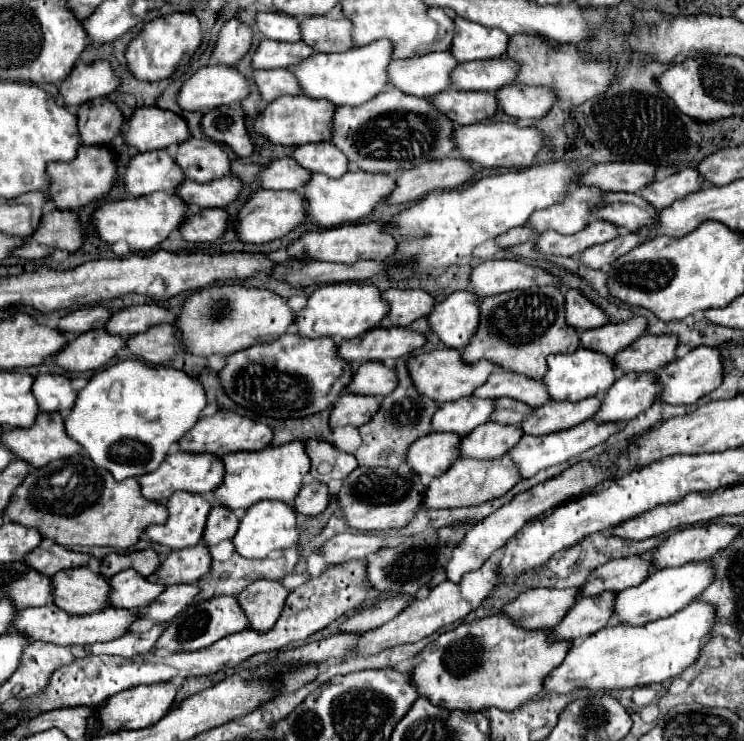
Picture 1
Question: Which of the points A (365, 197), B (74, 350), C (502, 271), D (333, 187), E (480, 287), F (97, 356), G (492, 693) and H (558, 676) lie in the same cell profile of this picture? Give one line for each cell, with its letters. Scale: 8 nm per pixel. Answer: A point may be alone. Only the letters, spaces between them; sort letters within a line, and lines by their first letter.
A D
B F
C E
G
H

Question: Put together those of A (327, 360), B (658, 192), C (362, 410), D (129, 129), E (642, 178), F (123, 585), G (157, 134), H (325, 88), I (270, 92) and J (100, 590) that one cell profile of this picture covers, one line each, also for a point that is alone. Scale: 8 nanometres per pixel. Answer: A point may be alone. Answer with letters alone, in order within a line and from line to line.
A
B
C
D G
E
F
H
I
J

